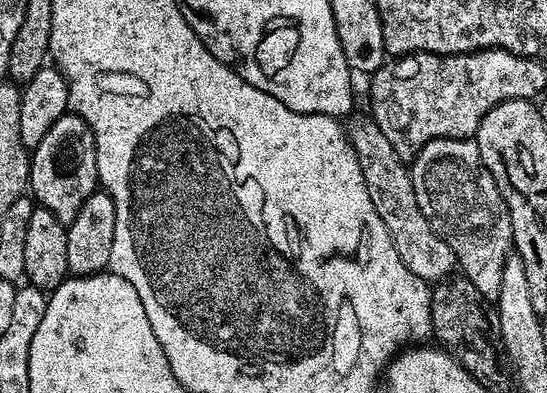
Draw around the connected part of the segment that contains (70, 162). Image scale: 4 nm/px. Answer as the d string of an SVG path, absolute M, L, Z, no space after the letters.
M68 114L57 118L49 134L41 138L39 145L30 153L31 174L29 192L42 207L53 210L63 224L71 224L77 218L77 210L97 190L97 150L93 130L79 116Z

